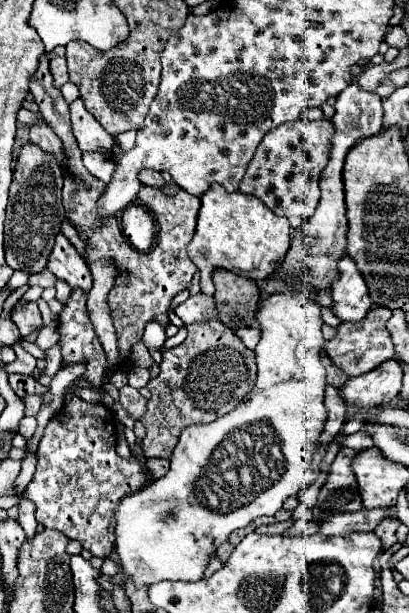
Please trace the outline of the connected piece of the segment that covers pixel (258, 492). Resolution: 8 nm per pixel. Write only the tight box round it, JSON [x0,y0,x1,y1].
[114,278,328,588]

